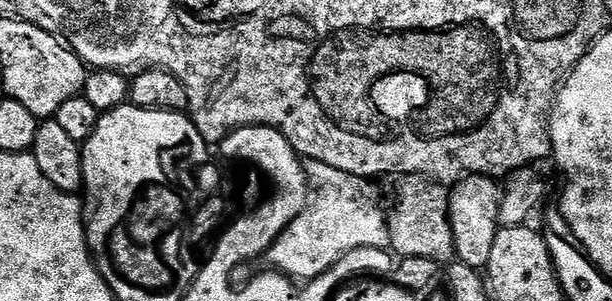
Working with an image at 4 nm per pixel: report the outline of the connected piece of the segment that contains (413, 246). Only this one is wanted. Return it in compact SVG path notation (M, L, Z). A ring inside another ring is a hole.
M417 173L398 176L396 181L397 206L391 209L396 252L401 257L429 257L432 261L448 262L455 253L450 190L442 182L421 177Z

